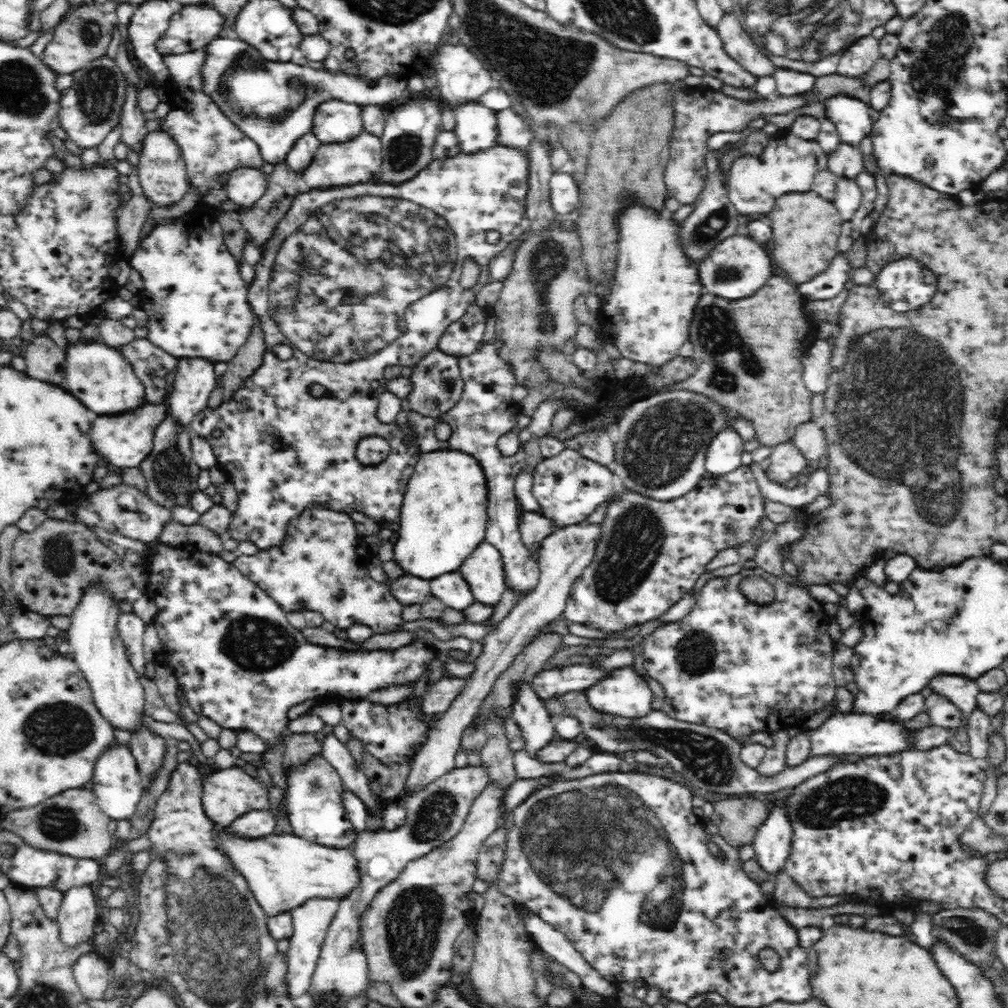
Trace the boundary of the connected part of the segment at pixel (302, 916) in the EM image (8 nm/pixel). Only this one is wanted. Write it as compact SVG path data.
M341 898L308 899L292 910L293 935L289 938L288 976L286 976L286 993L296 998L306 993L315 971L317 960L322 950L330 924L337 916Z

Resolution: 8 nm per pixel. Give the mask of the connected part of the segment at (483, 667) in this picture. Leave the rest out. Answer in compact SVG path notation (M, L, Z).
M582 522L556 529L543 538L543 542L540 544L540 558L537 563L539 581L529 593L526 593L514 605L509 614L483 638L482 652L475 660L474 672L469 675L470 680L466 682L462 692L450 703L448 710L443 712L443 716L428 732L426 742L414 756L412 771L406 784L406 794L416 792L416 790L424 790L423 787L426 784L430 784L440 776L456 769L455 758L456 752L461 746L462 733L477 715L483 698L490 694L499 674L502 674L512 664L514 657L532 642L534 636L538 634L538 630L562 616L570 587L574 579L578 578L592 562L600 536L602 536L602 523Z

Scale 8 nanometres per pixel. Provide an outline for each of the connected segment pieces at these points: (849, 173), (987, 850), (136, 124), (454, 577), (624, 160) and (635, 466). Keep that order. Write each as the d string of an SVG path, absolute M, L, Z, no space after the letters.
M841 142L840 146L828 155L828 169L839 177L854 179L864 170L864 153L858 145Z
M979 815L968 828L960 833L957 839L968 850L991 858L996 853L1007 850L1007 844L1001 839L1001 836L992 834L992 831L984 825L983 816Z
M129 85L125 89L125 102L120 116L120 129L122 130L121 141L132 152L140 155L142 148L144 148L144 138L146 138L149 131L145 124L144 114L137 105L138 92L138 88Z
M458 570L429 580L429 587L430 593L454 610L466 610L475 601L468 581Z
M646 86L622 99L606 118L598 122L590 140L589 157L582 176L582 206L575 215L575 224L587 280L598 289L600 308L608 303L615 282L621 213L630 206L641 206L656 214L666 211L667 190L663 178L669 154L667 139L673 128L673 110L664 106L664 98L670 86Z
M666 390L653 392L650 396L633 399L627 405L624 415L615 424L615 457L609 462L609 467L614 474L623 480L626 490L641 494L659 501L671 501L688 494L707 473L705 467L705 452L710 439L718 429L726 422L740 433L744 442L750 442L755 438L754 423L743 417L730 416L727 410L723 410L720 404L716 404L701 394L689 390Z

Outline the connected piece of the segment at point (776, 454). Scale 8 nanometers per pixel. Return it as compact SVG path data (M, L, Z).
M793 440L775 444L770 454L771 464L766 471L770 481L787 485L798 474L808 471L812 463L804 457Z

